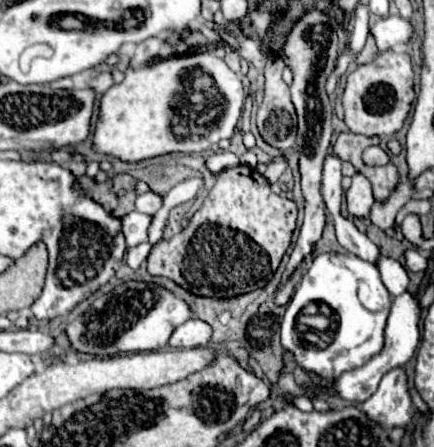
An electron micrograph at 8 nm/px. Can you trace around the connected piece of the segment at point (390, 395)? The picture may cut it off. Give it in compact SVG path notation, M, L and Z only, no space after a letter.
M405 367L387 371L379 383L379 389L361 403L361 409L387 429L411 427L417 417L417 409L409 395L409 377Z

